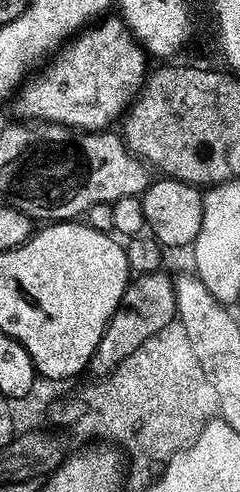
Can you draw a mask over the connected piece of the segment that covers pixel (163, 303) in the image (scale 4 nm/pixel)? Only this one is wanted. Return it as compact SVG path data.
M164 270L154 273L137 275L129 283L128 289L124 291L122 302L116 308L116 313L110 318L102 338L98 342L96 352L92 355L90 365L91 371L96 371L97 377L105 377L109 371L119 366L120 363L146 338L162 330L172 318L176 308L176 285L171 275L167 276Z

